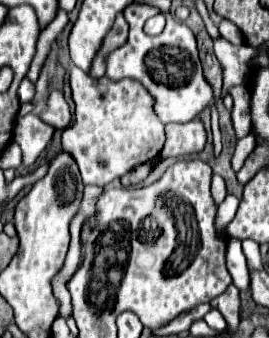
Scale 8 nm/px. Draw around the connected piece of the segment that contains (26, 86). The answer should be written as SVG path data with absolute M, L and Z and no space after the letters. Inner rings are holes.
M24 77L22 83L20 83L20 89L18 89L18 97L20 97L20 101L22 101L22 103L32 101L34 95L36 95L36 87L34 87L34 83L32 83L28 77Z

